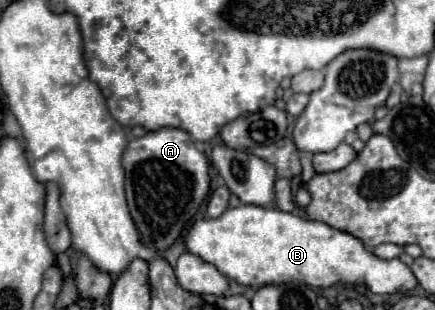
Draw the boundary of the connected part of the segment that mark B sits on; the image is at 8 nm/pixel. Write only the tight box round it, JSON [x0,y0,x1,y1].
[186,204,418,294]

